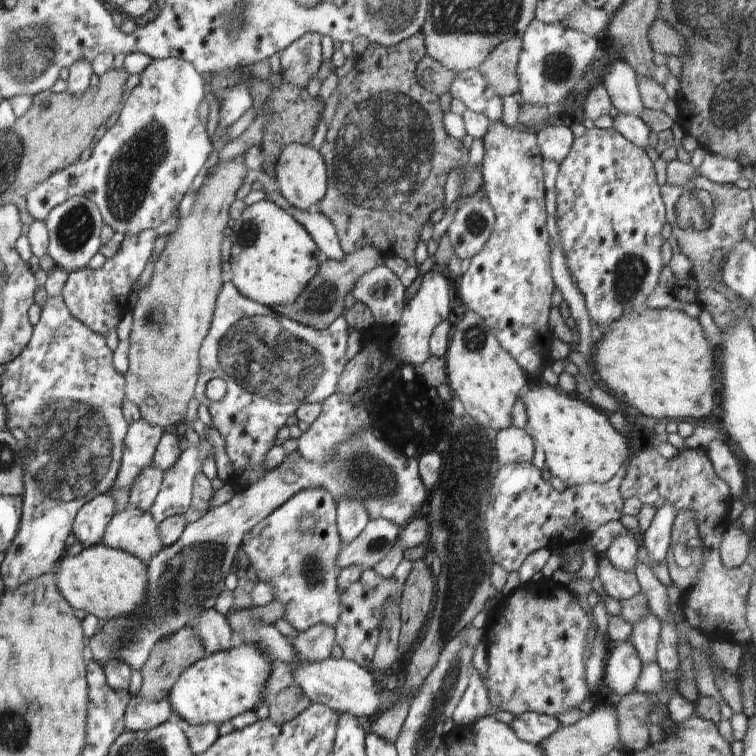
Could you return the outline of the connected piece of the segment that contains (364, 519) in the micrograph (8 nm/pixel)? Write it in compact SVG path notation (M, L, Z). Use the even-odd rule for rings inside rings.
M340 498L337 501L337 528L342 542L355 540L370 522L370 514L364 502L356 498Z

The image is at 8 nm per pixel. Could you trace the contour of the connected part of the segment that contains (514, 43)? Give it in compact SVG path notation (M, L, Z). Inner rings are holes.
M512 38L502 42L488 54L488 58L478 66L482 76L494 86L500 98L519 92L518 60L522 53L522 38Z

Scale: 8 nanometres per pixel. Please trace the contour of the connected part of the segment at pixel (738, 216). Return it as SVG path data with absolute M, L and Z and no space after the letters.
M696 175L684 185L660 187L666 208L666 222L672 228L672 238L692 264L692 276L697 288L715 288L723 285L722 268L736 242L744 238L746 224L754 217L752 196L735 184L717 184L706 176Z

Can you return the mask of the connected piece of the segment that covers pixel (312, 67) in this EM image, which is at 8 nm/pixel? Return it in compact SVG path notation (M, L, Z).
M306 33L281 52L282 81L300 88L307 86L322 64L320 40L318 33Z

